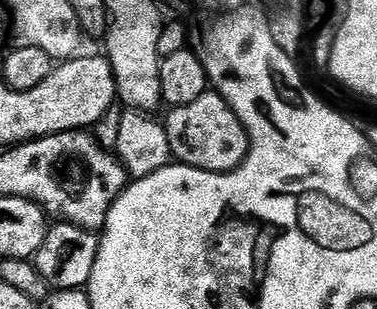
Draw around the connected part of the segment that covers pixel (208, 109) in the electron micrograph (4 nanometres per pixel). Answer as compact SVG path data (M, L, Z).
M216 92L202 94L192 104L175 106L169 113L164 127L173 157L181 165L207 170L209 174L227 174L245 160L250 141L244 124L240 124L236 112Z

